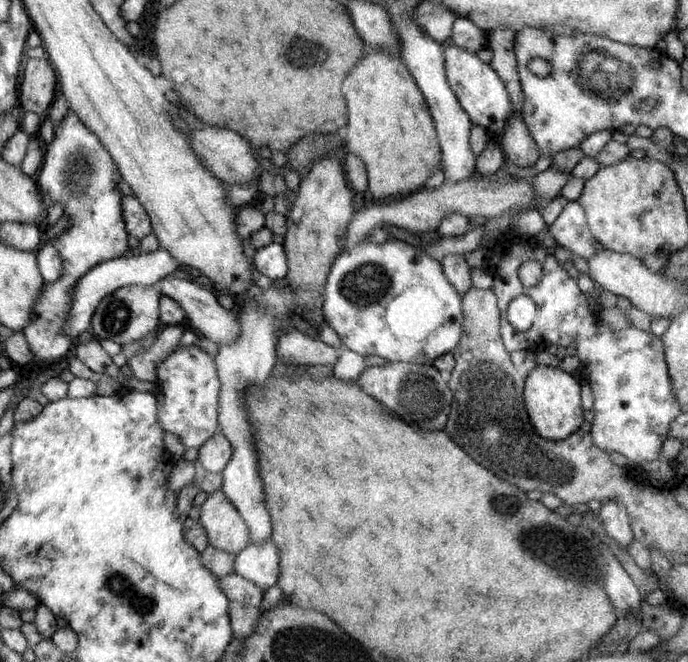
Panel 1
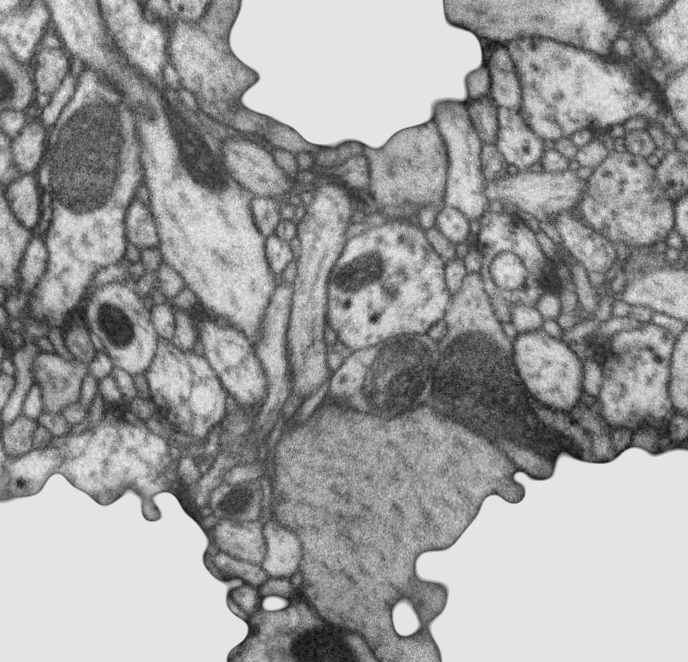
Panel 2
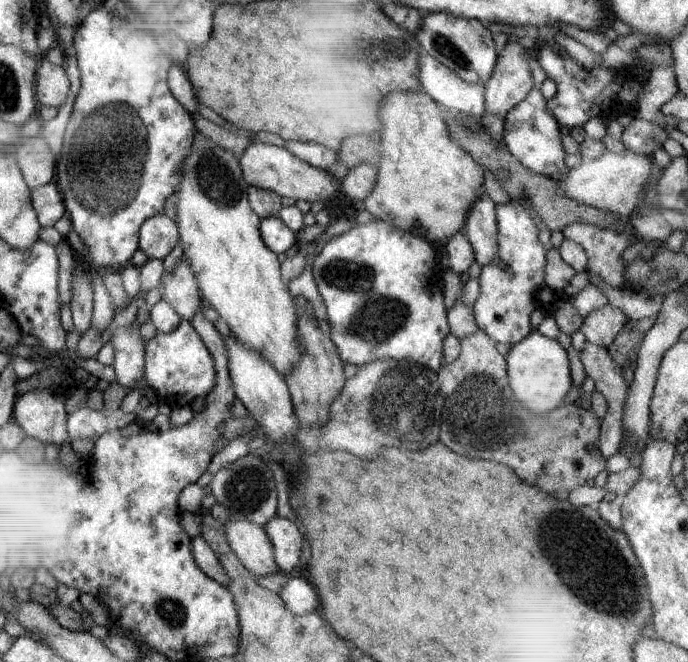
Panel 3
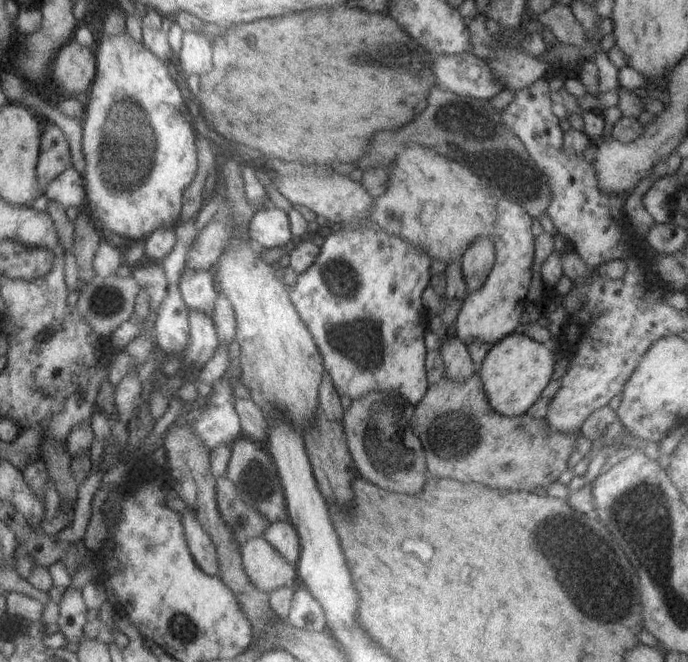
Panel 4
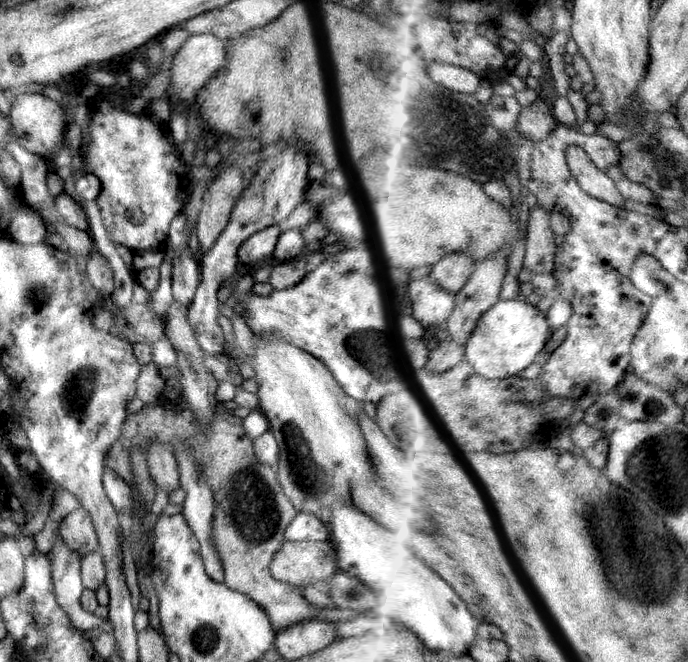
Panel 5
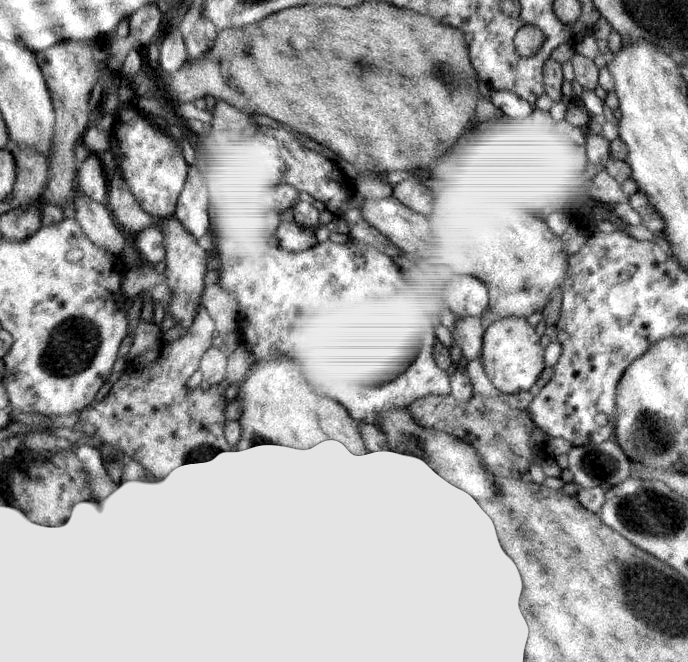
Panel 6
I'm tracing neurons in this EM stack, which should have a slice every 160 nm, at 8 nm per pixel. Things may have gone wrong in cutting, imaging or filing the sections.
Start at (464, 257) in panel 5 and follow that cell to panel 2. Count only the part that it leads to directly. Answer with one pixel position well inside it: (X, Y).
(466, 191)

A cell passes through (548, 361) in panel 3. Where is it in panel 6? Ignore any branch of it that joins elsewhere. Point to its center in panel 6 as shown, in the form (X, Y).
(511, 353)

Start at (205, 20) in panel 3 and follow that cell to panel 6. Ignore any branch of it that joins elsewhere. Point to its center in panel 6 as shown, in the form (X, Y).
(173, 52)

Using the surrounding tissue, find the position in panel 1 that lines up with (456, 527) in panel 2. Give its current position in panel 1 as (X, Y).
(453, 534)

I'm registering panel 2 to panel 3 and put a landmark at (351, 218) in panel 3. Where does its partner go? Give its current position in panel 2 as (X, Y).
(352, 216)

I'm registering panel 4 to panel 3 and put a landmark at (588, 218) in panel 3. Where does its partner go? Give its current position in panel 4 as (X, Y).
(583, 220)

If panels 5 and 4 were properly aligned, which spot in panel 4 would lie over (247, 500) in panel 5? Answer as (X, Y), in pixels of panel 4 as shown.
(229, 498)

